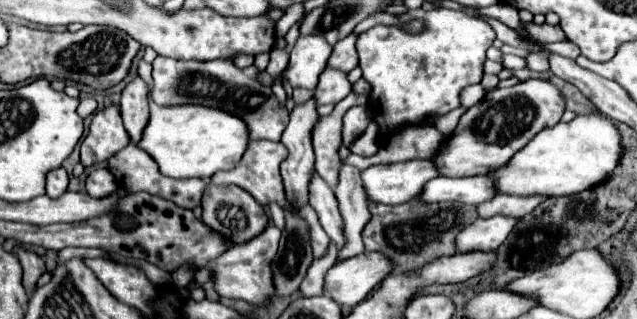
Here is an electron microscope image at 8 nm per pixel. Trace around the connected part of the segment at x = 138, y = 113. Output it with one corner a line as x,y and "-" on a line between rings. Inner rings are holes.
142,78
132,80
124,88
120,100
120,114
124,120
124,128
132,138
130,142
136,144
138,138
142,138
142,130
146,128
148,122
148,96
146,96
146,82

